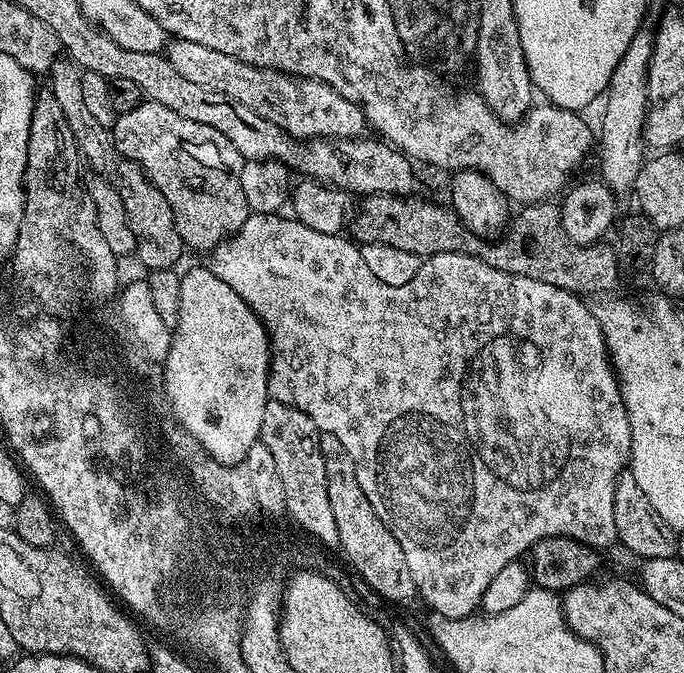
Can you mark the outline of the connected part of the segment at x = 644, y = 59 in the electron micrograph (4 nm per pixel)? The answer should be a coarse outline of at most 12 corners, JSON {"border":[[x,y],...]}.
{"border":[[640,31],[608,83],[600,172],[631,193],[646,159],[654,36]]}

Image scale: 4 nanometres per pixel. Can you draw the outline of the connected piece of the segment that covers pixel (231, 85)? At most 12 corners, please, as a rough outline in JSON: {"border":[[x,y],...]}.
{"border":[[173,39],[170,66],[297,141],[365,135],[322,82]]}

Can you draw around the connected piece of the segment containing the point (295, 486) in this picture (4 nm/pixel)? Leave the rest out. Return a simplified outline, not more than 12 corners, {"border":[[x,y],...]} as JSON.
{"border":[[269,399],[259,443],[274,454],[289,517],[340,542],[316,423]]}

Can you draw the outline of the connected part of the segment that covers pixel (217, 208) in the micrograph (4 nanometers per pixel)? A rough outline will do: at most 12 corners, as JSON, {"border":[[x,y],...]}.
{"border":[[150,99],[110,131],[189,249],[250,214],[226,134]]}

